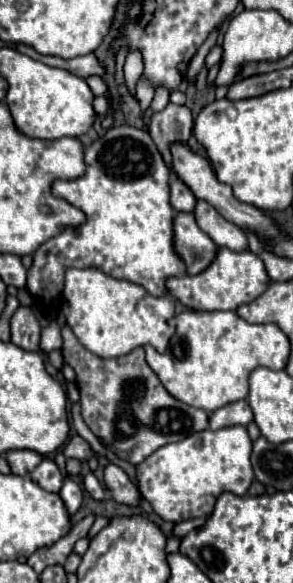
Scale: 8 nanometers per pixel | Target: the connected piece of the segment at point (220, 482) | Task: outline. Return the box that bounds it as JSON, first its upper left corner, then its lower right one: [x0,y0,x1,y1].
[136,425,254,523]

